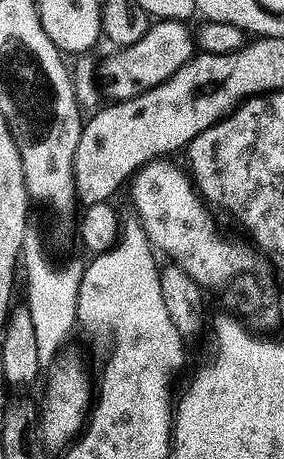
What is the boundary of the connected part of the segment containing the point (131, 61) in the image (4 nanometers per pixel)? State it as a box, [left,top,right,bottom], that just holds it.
[99,19,199,102]

